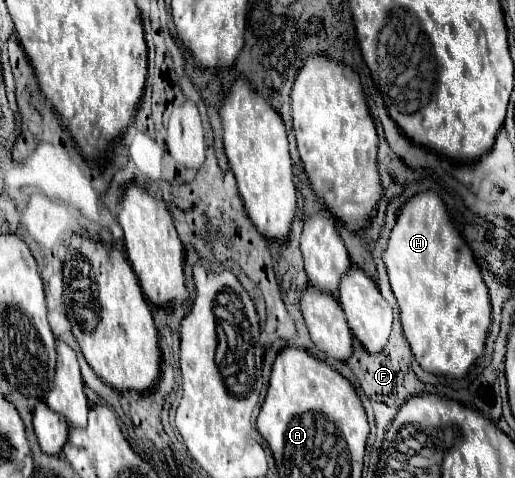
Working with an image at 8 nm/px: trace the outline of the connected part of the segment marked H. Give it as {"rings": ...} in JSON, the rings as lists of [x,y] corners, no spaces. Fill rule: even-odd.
{"rings":[[[422,191],[414,195],[398,213],[396,225],[390,231],[388,243],[382,253],[384,265],[390,275],[390,285],[400,307],[404,335],[422,369],[436,375],[464,377],[470,365],[482,355],[484,341],[490,327],[492,311],[490,311],[488,287],[474,261],[472,249],[468,249],[468,253],[464,249],[468,249],[468,243],[454,227],[440,195],[436,191]]]}

